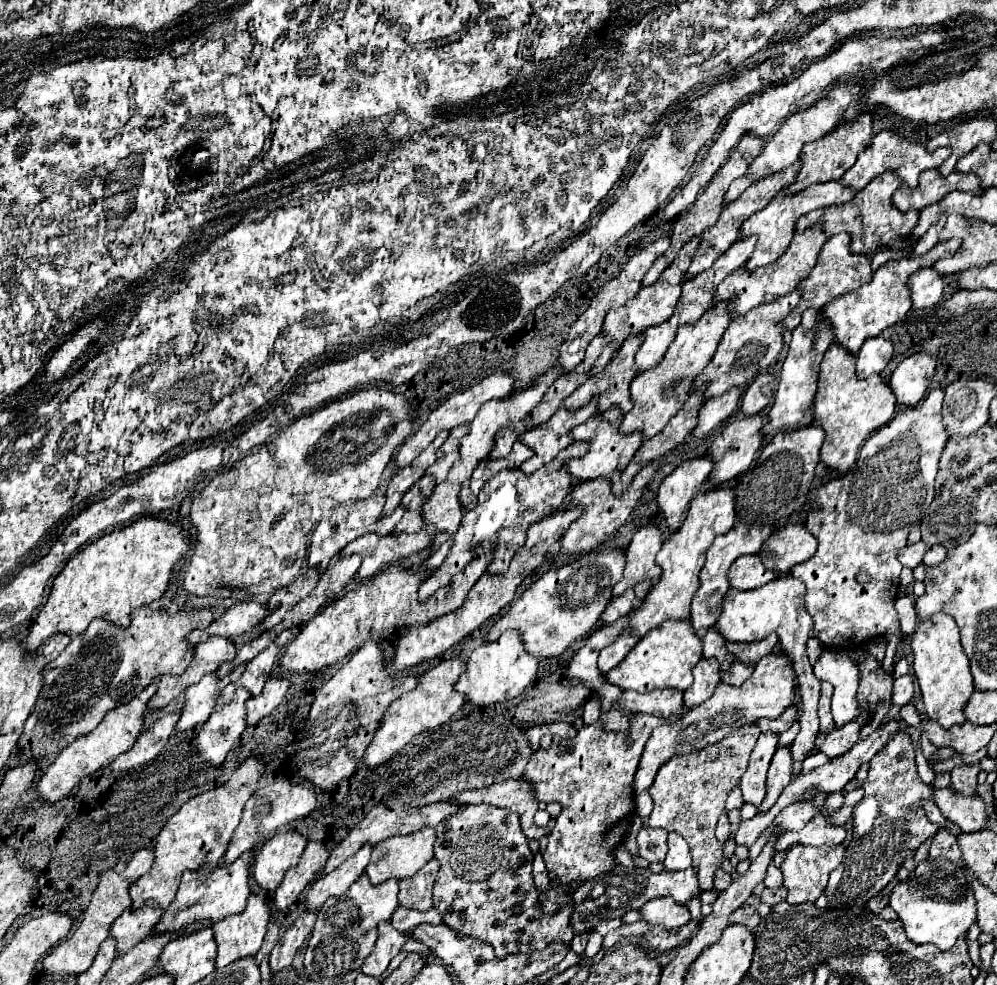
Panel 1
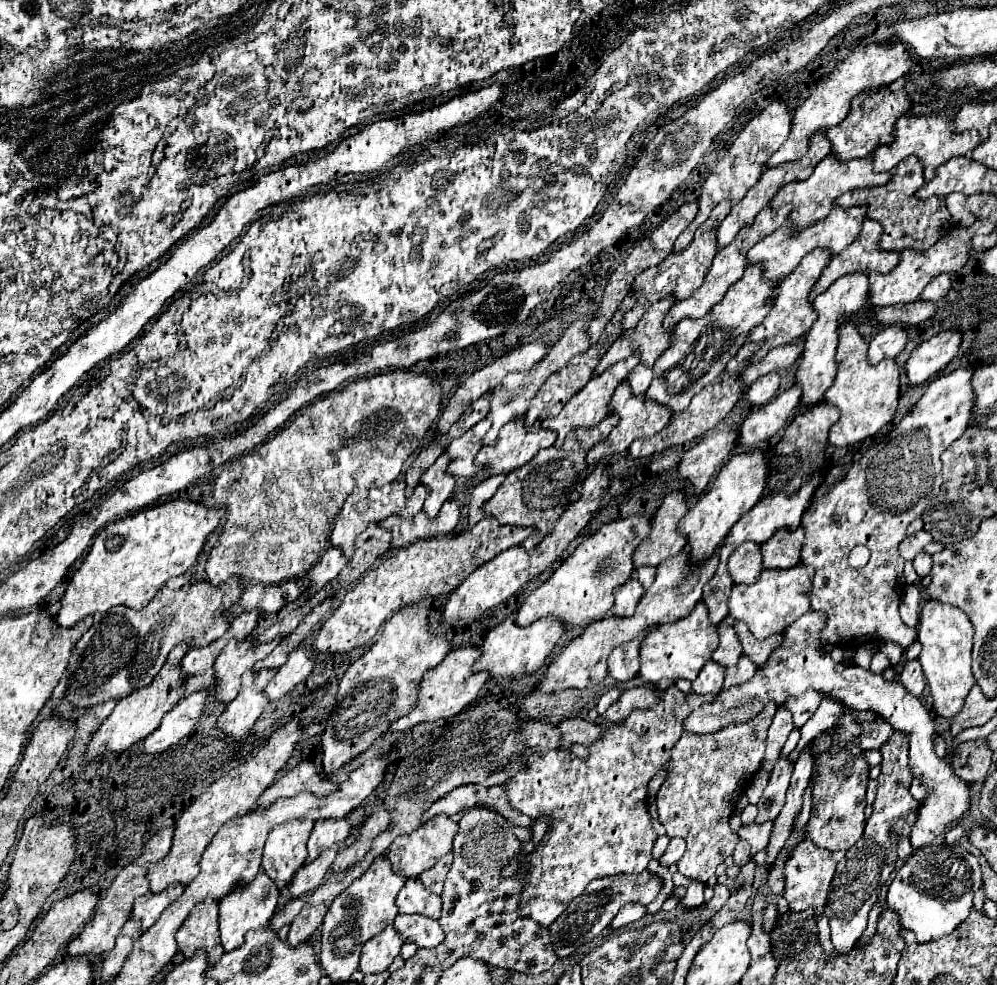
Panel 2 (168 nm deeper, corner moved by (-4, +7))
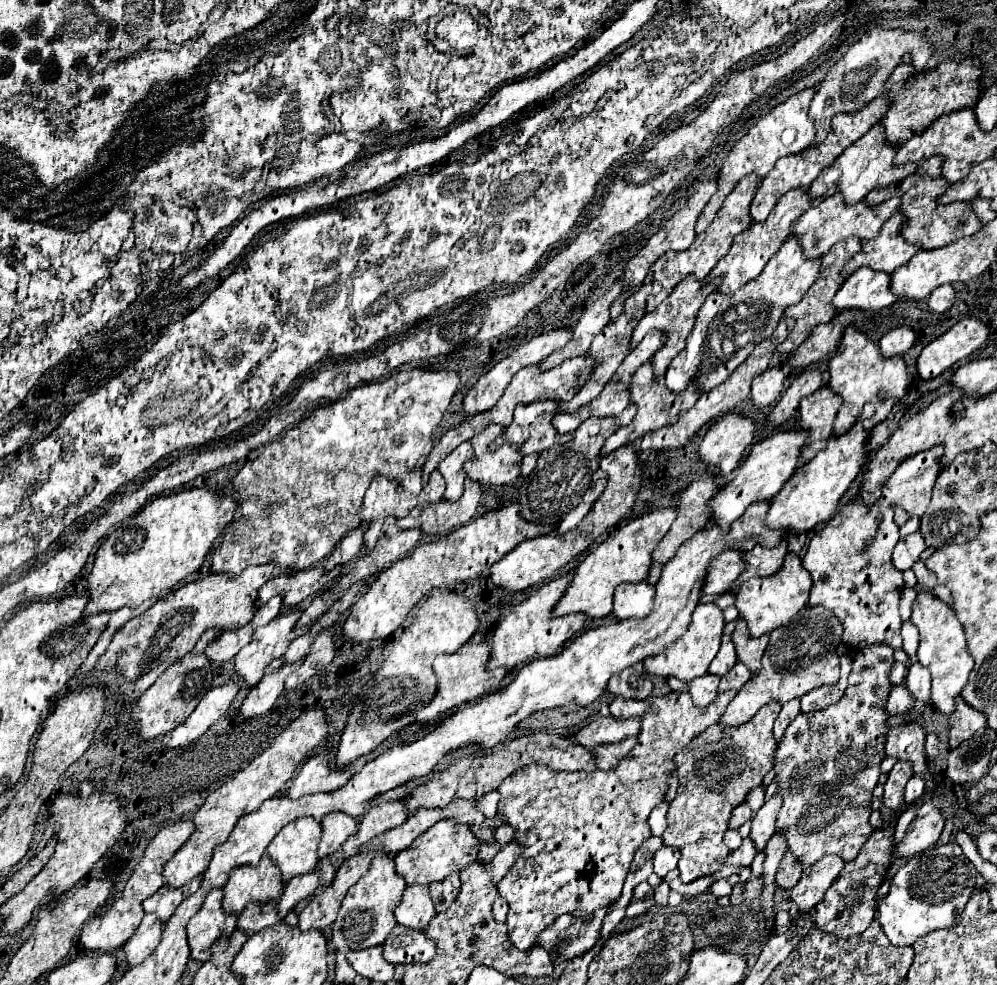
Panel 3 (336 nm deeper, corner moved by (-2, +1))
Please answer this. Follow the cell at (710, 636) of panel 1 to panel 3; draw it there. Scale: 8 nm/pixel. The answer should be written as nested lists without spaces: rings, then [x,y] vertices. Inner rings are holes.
[[[723,636],[723,640],[721,640],[721,650],[717,652],[715,660],[711,662],[709,672],[711,672],[711,674],[717,674],[717,676],[725,676],[735,664],[737,664],[737,654],[735,654],[733,642],[731,642],[729,636]]]

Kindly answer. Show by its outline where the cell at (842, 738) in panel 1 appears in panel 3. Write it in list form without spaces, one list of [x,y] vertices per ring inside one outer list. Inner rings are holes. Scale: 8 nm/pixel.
[[[905,724],[887,732],[885,754],[895,756],[899,760],[909,760],[913,764],[915,774],[923,774],[927,768],[927,754],[923,744],[925,730],[919,724]]]

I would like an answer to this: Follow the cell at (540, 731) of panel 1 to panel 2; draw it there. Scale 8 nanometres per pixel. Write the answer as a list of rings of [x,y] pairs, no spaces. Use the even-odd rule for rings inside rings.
[[[571,718],[561,722],[561,734],[563,734],[563,748],[569,750],[573,744],[585,744],[591,746],[603,736],[603,728],[597,724],[591,724],[583,718]]]

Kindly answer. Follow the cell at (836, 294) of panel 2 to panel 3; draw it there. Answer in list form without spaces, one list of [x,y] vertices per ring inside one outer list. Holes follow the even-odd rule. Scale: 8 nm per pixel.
[[[859,268],[849,278],[845,278],[831,304],[837,312],[847,308],[879,312],[881,308],[897,302],[897,296],[889,290],[889,280],[891,278],[885,272],[871,272],[871,268]]]

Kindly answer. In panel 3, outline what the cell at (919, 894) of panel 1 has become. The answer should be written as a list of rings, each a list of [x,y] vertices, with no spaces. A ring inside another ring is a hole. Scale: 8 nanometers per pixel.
[[[953,842],[935,844],[931,850],[911,856],[907,864],[893,876],[889,894],[877,904],[881,928],[891,944],[911,946],[933,930],[955,926],[959,912],[963,912],[967,900],[975,890],[975,878],[975,866]]]

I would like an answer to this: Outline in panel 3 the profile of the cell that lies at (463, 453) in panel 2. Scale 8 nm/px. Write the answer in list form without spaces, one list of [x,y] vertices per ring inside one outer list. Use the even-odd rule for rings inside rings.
[[[489,424],[479,436],[471,438],[471,446],[475,452],[475,460],[469,460],[465,464],[465,472],[469,480],[475,480],[479,484],[509,484],[517,480],[519,468],[521,468],[521,454],[515,446],[509,446],[509,450],[503,446],[497,452],[489,452],[487,446],[501,434],[499,424]]]

